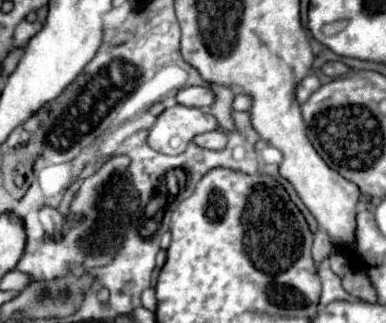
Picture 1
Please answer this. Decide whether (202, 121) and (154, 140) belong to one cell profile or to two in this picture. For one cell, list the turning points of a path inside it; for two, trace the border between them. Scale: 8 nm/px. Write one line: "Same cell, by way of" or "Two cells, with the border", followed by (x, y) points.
Same cell, by way of (177, 124)

